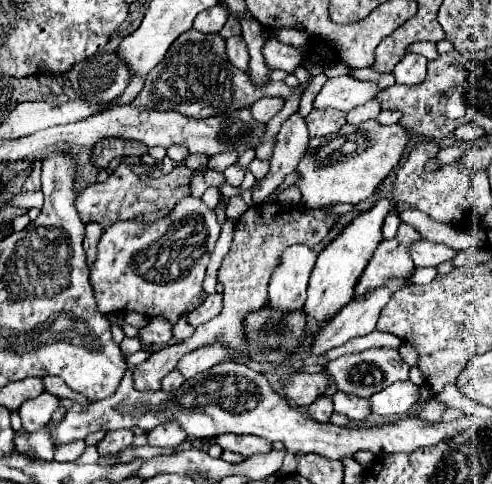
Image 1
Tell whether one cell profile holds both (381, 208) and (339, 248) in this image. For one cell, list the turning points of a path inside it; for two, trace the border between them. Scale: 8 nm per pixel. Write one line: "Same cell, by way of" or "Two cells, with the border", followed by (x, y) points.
Same cell, by way of (339, 247)

